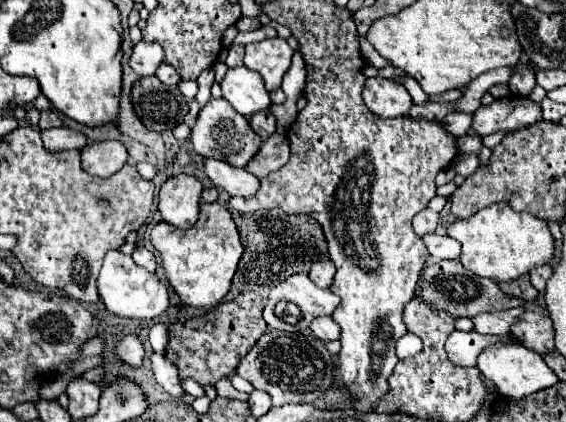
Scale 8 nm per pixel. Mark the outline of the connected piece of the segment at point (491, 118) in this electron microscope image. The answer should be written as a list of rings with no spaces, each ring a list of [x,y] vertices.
[[[506,95],[494,99],[492,105],[480,105],[472,115],[472,129],[480,135],[492,135],[496,131],[516,131],[542,119],[542,109],[528,97]]]

